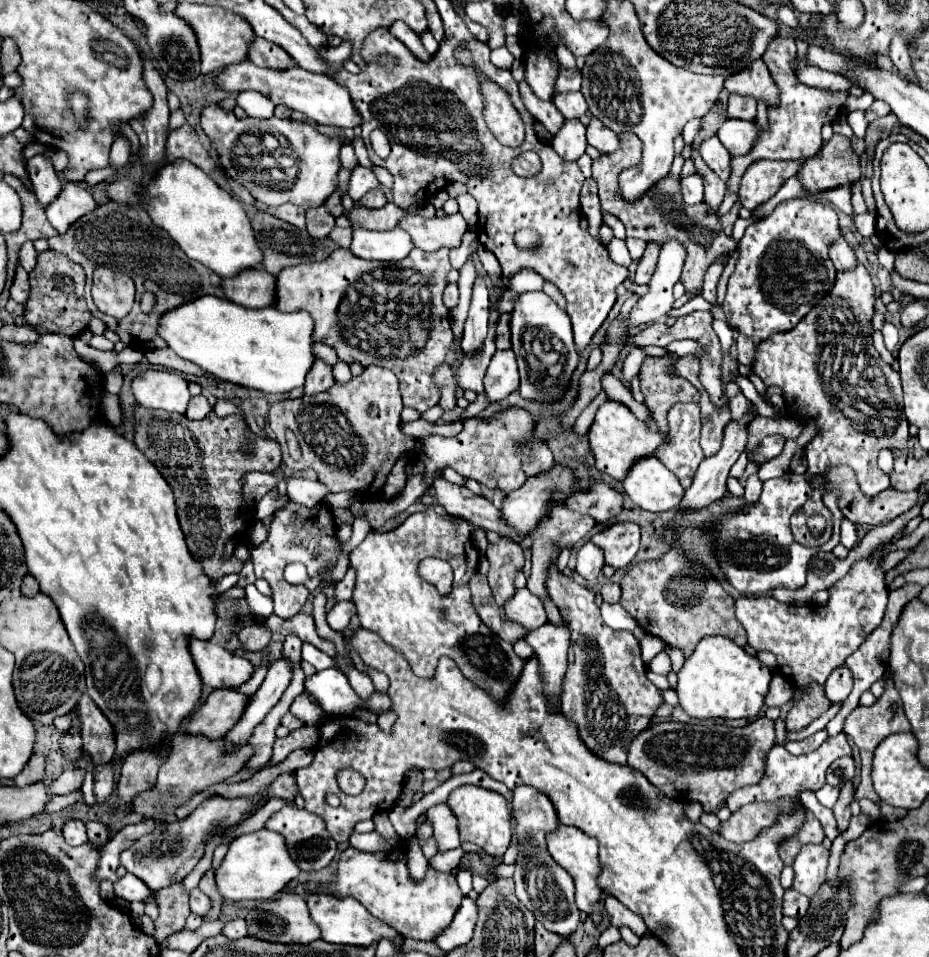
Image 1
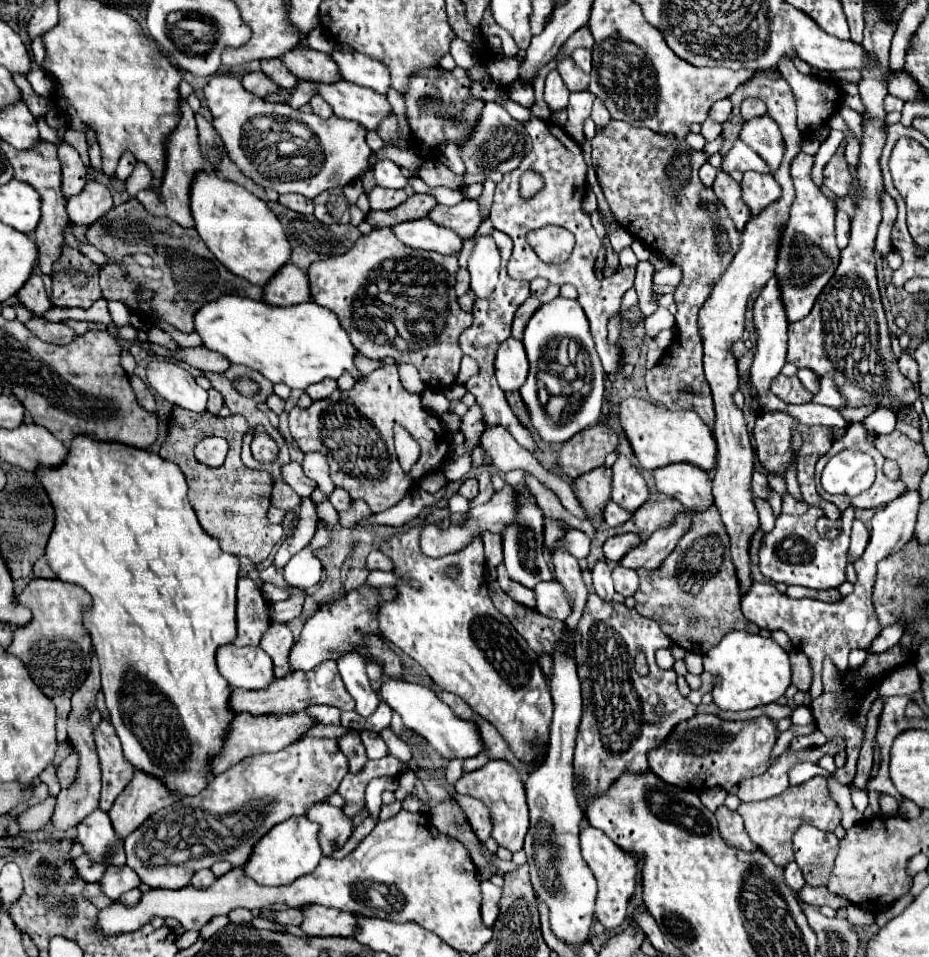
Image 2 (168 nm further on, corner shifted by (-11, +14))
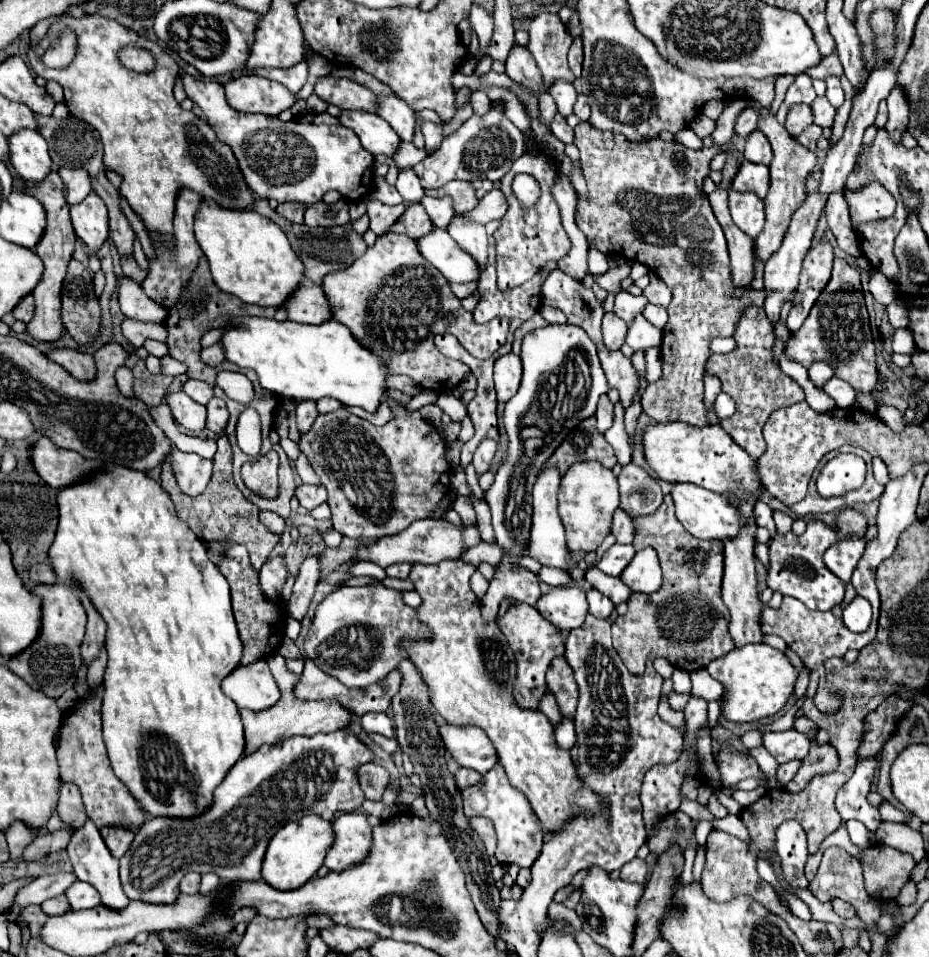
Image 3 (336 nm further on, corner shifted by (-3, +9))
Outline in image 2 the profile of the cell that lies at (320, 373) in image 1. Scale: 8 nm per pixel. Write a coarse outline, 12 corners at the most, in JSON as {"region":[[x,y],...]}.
{"region":[[325,380],[311,384],[305,392],[311,398],[327,398],[337,380]]}

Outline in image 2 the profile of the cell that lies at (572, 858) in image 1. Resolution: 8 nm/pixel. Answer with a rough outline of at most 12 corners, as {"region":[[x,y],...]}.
{"region":[[581,828],[597,880],[595,916],[607,930],[627,918],[637,860],[603,830]]}

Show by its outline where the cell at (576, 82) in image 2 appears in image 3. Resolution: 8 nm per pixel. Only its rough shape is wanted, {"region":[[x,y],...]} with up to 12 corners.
{"region":[[555,13],[529,25],[527,49],[549,87],[573,81],[567,51],[573,43]]}

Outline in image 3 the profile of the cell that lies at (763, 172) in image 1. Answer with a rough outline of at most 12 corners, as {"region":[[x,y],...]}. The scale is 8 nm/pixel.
{"region":[[729,189],[735,225],[751,239],[761,233],[765,205]]}

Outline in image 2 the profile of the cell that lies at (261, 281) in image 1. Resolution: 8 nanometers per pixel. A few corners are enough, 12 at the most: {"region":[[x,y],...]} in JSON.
{"region":[[287,262],[263,286],[275,306],[309,302],[305,272]]}

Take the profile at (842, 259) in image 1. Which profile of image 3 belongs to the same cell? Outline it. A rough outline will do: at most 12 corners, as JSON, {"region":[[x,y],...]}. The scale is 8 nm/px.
{"region":[[843,191],[829,195],[825,215],[837,245],[861,257]]}

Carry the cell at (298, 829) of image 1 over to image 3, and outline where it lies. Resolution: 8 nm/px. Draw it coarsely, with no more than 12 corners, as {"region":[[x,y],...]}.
{"region":[[363,813],[333,821],[335,847],[329,871],[345,871],[367,859],[373,827]]}

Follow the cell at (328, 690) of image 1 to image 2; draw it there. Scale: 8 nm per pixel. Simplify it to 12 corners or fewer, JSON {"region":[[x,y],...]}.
{"region":[[389,678],[379,696],[445,760],[483,752],[477,726],[427,686]]}

